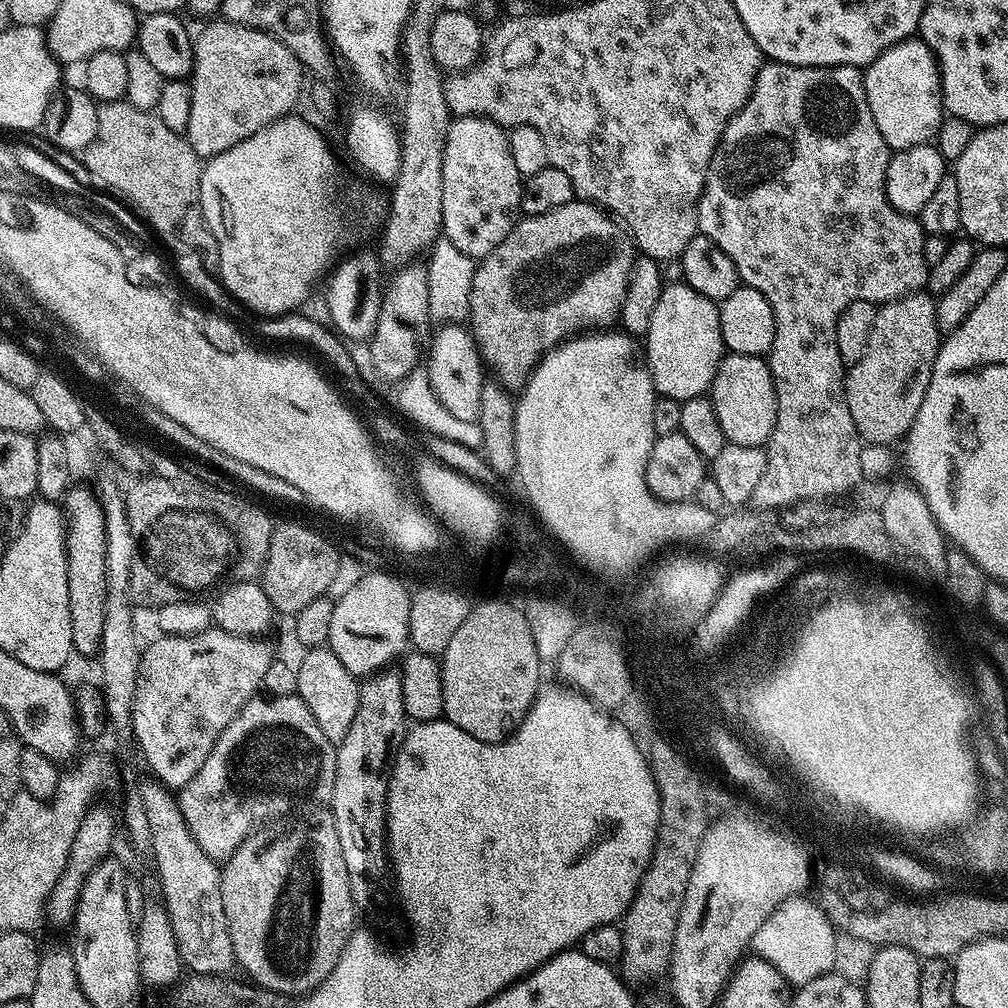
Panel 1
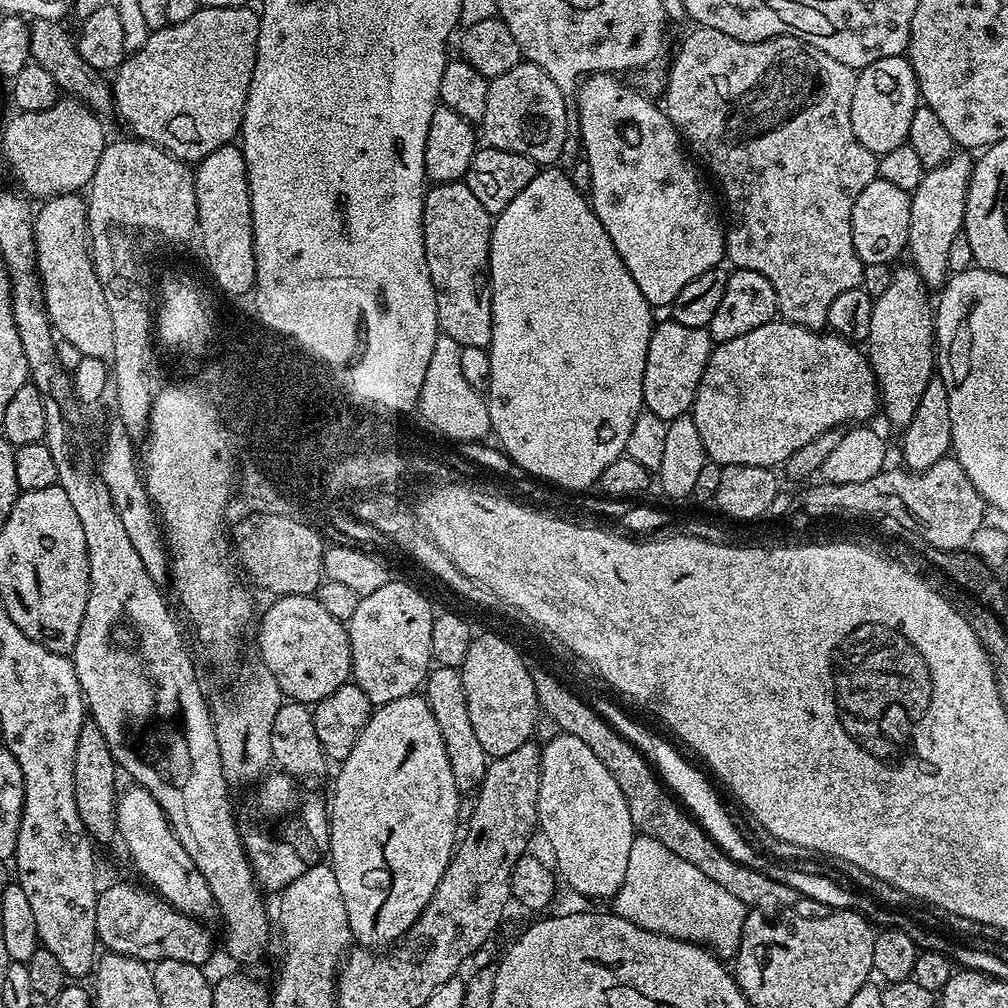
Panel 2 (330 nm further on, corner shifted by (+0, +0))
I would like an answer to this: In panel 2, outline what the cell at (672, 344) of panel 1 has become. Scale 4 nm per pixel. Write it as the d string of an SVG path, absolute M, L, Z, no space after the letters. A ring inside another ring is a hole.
M671 318L665 320L665 324L657 323L652 329L650 350L646 354L646 374L642 378L642 394L645 409L669 421L691 413L714 341L707 328L682 326Z

